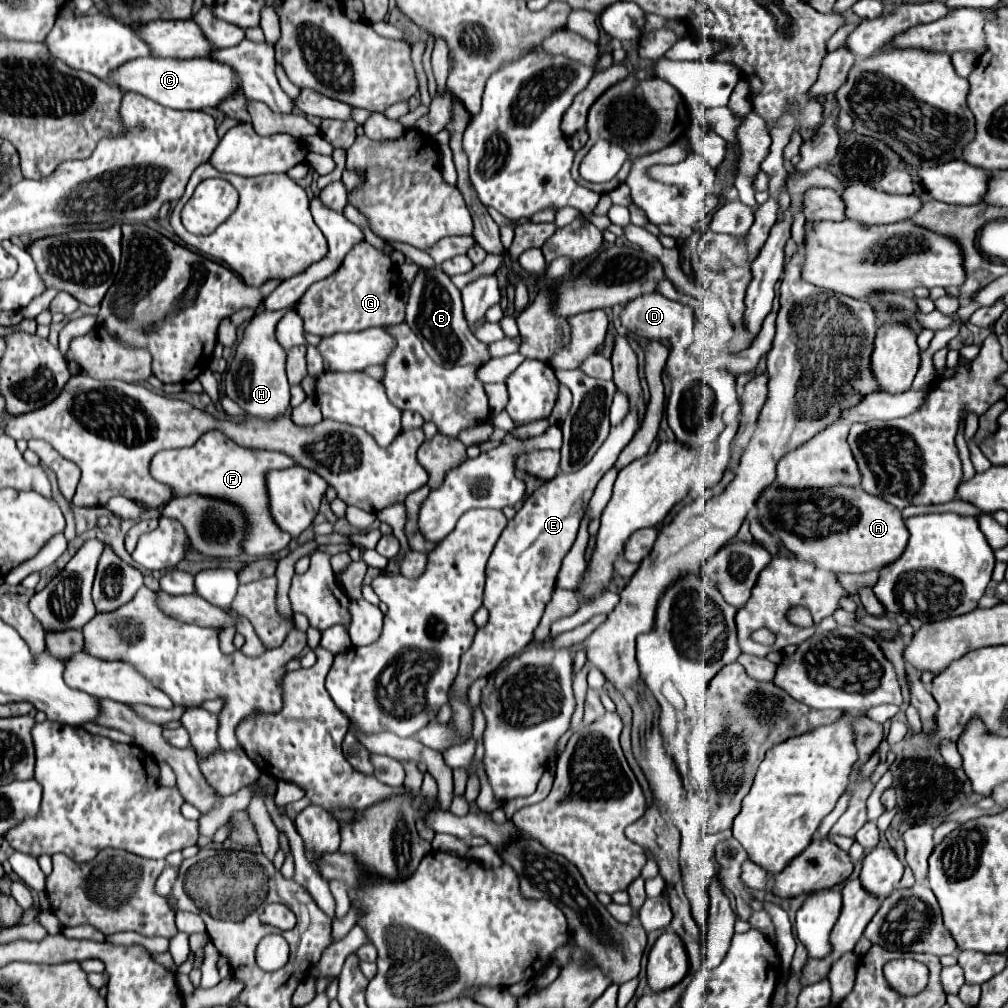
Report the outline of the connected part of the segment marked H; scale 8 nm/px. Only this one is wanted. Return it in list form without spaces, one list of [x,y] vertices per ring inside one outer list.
[[[284,310],[278,312],[258,312],[248,322],[242,340],[238,342],[230,366],[226,370],[226,396],[232,398],[244,412],[256,418],[276,418],[284,414],[290,406],[290,386],[286,380],[286,352],[276,340],[276,324],[284,316]]]

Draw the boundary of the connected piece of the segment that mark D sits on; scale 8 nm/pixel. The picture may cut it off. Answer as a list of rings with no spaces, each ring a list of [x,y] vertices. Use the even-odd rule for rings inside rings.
[[[648,292],[642,296],[636,296],[634,300],[630,300],[622,312],[620,312],[620,322],[628,332],[634,332],[646,340],[672,340],[674,336],[678,336],[682,330],[692,330],[694,328],[694,310],[674,302],[666,296],[662,296],[660,292]]]

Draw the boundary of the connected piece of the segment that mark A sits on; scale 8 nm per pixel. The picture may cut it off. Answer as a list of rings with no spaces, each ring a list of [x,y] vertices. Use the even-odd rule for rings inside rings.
[[[770,486],[758,500],[758,516],[760,522],[768,528],[772,536],[776,536],[796,558],[814,562],[818,568],[836,572],[836,574],[860,574],[870,570],[882,570],[884,566],[898,560],[908,544],[908,528],[902,520],[900,510],[896,510],[886,500],[878,500],[876,496],[866,494],[862,488],[832,488],[832,490],[800,490],[788,492]]]

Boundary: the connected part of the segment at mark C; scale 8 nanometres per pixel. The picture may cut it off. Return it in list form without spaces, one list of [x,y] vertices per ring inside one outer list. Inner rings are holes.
[[[136,58],[118,66],[112,76],[112,84],[116,84],[122,92],[142,94],[162,106],[174,110],[202,110],[214,108],[222,100],[226,100],[234,90],[240,88],[240,78],[226,66],[208,60],[208,58],[192,58],[192,60],[176,60],[176,58]]]

